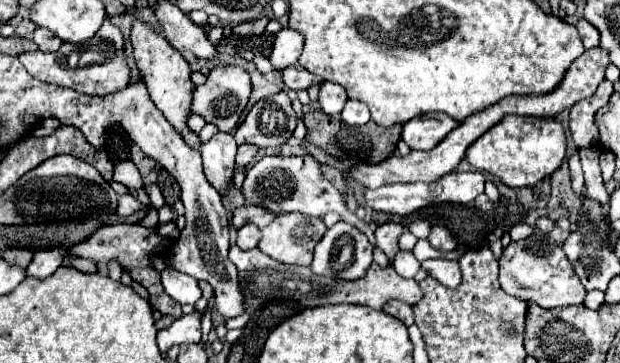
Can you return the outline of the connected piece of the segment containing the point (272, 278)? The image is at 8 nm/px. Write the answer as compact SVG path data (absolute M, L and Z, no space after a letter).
M233 244L229 248L229 260L237 266L239 270L239 282L245 294L245 304L249 310L255 310L259 306L263 306L273 298L291 298L295 302L299 302L303 308L311 308L311 306L323 306L323 304L363 304L375 310L381 310L383 304L391 298L403 300L407 304L415 304L423 298L423 292L419 288L419 284L413 278L403 278L399 276L391 266L381 268L377 264L373 264L369 268L369 272L361 278L361 280L335 280L335 278L325 278L325 276L315 276L311 274L311 268L305 266L287 266L287 264L279 264L277 260L265 256L259 248L251 248L251 250L241 250L237 244Z

